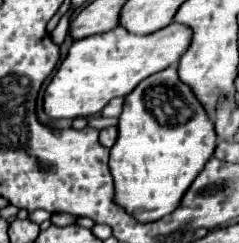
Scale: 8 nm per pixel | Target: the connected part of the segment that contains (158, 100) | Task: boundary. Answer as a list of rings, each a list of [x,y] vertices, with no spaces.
[[[176,67],[160,71],[132,91],[124,101],[118,141],[110,149],[114,203],[140,223],[152,223],[176,211],[186,189],[204,169],[216,147],[214,123],[204,115],[192,91],[176,79]]]

